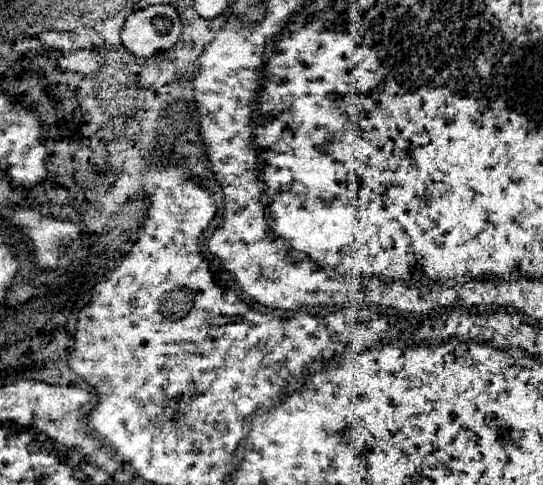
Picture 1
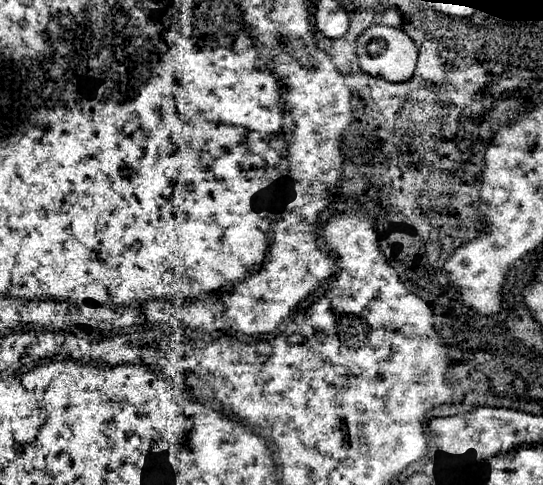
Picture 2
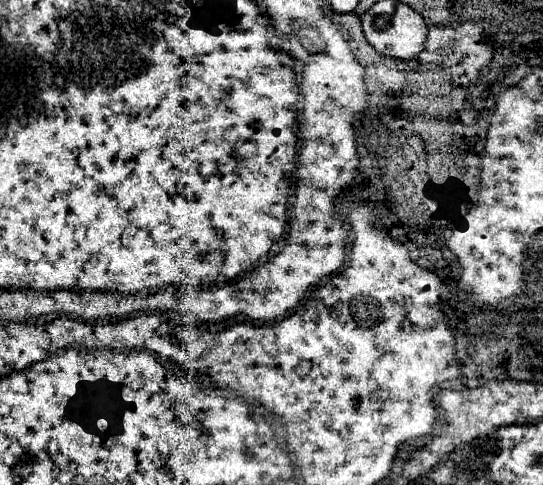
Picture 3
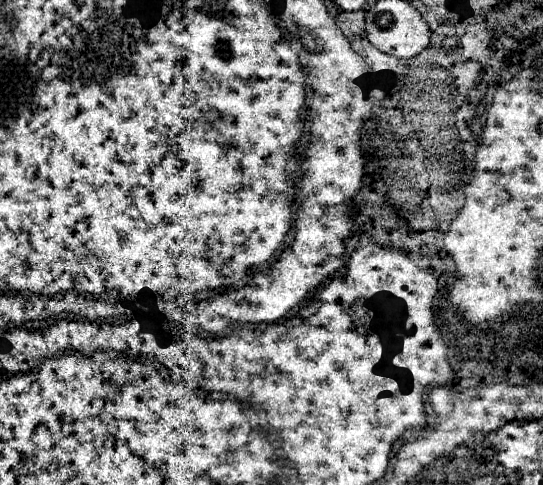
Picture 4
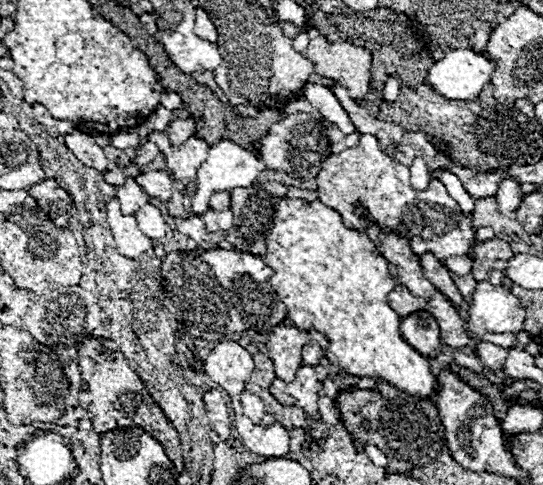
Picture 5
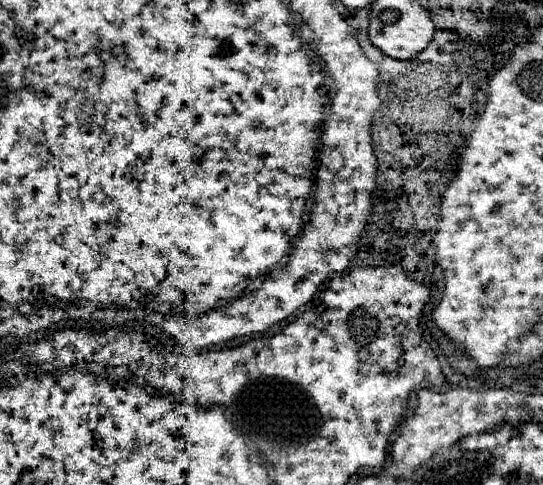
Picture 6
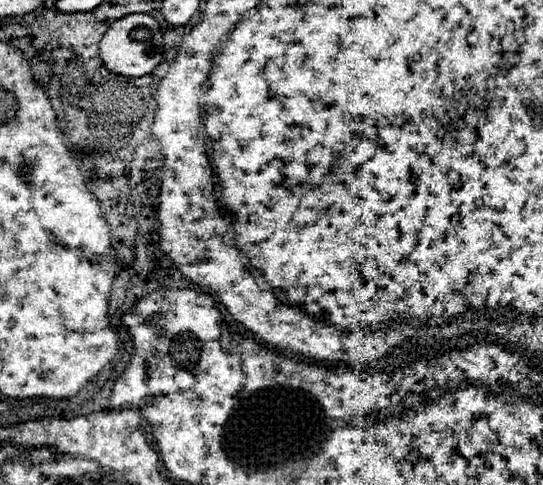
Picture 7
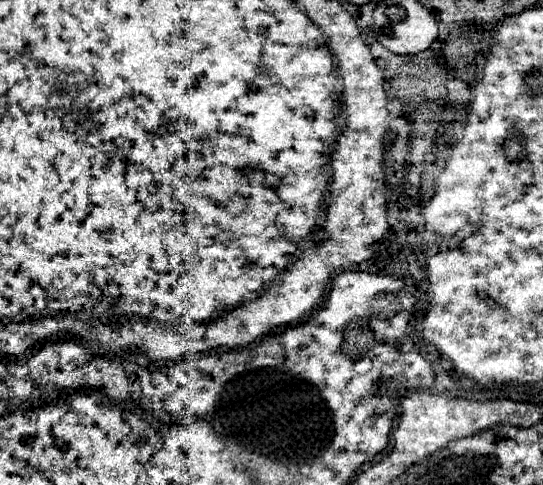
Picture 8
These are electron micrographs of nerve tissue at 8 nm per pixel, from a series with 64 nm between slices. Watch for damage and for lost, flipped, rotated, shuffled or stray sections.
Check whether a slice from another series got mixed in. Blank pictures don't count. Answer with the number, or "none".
5

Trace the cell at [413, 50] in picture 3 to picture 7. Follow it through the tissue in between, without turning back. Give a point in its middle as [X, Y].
[132, 48]

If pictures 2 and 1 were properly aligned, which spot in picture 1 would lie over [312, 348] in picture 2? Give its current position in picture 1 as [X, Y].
[216, 326]

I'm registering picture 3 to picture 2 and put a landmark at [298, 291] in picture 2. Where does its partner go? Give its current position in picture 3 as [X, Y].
[310, 269]

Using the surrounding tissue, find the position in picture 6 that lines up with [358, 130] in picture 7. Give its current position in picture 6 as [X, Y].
[180, 119]

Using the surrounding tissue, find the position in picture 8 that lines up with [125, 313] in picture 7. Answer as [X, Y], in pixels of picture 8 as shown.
[419, 293]

